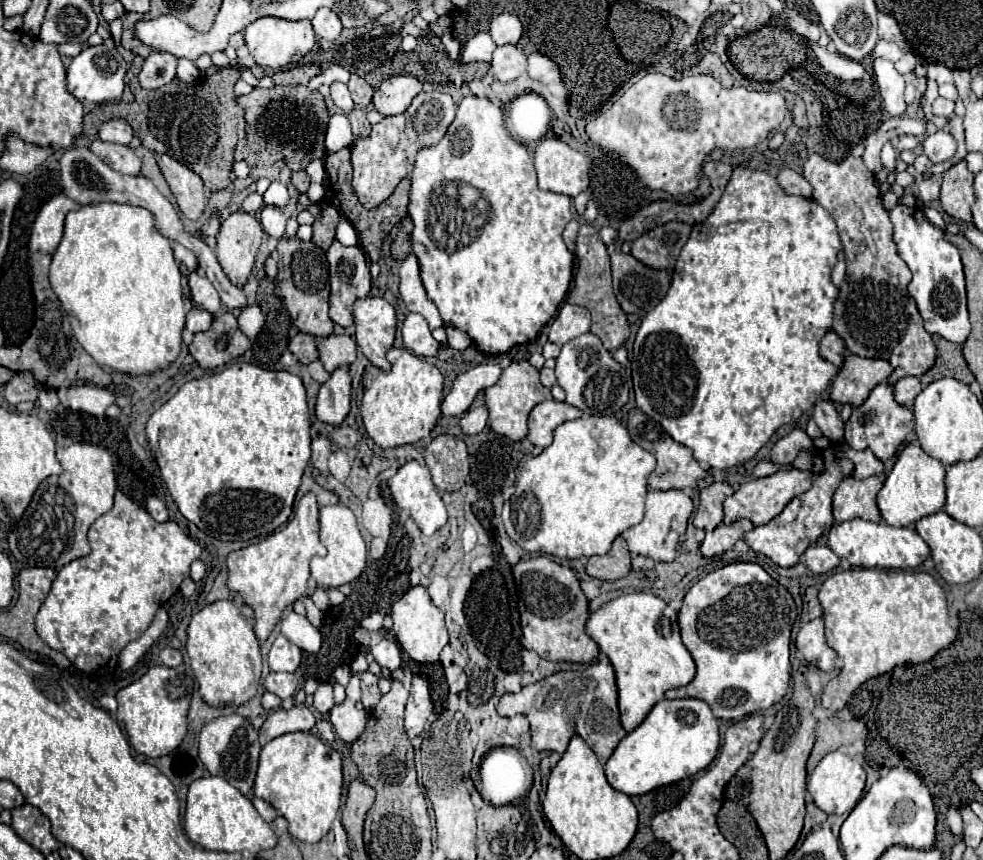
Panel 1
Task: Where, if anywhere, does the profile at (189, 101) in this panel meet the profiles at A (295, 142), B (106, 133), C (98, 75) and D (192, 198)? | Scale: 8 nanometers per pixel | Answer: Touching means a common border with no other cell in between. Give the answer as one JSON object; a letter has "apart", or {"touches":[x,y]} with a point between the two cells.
{"A":{"touches":[244,127]},"B":{"touches":[120,118]},"C":{"touches":[106,102]},"D":{"touches":[187,167]}}

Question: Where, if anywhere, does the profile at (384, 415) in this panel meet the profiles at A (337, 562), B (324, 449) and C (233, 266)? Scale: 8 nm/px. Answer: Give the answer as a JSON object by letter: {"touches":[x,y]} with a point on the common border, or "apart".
{"A":"apart","B":"apart","C":"apart"}

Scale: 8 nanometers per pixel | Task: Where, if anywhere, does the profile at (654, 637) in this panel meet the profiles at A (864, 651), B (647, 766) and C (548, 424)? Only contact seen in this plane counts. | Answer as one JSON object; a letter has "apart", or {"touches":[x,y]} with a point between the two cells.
{"A":"apart","B":{"touches":[646,715]},"C":"apart"}

